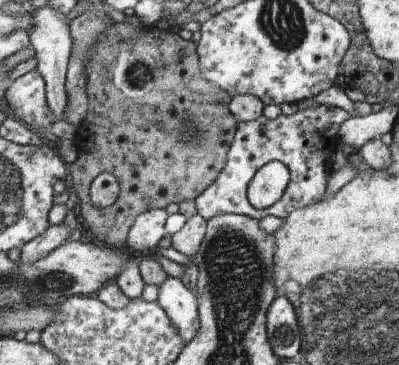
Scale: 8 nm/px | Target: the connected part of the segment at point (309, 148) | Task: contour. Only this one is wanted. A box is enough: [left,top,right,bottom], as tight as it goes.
[195,104,351,220]

